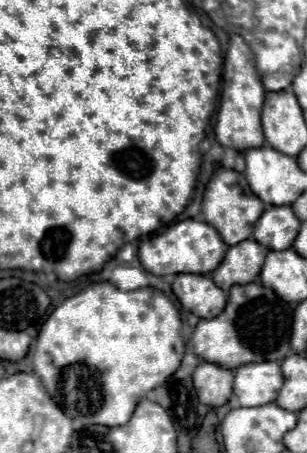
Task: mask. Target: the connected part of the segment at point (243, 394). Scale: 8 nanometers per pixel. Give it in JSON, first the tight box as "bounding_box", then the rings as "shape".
{"bounding_box":[234,361,284,406],"shape":[[[268,361],[244,364],[236,370],[234,394],[240,406],[264,406],[274,402],[284,384],[281,362]]]}

